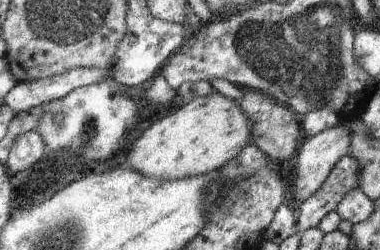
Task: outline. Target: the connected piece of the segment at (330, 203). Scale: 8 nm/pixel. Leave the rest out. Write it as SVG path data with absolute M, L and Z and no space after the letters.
M348 155L333 167L321 189L296 207L299 233L317 228L328 213L335 212L345 194L359 185L359 163Z

